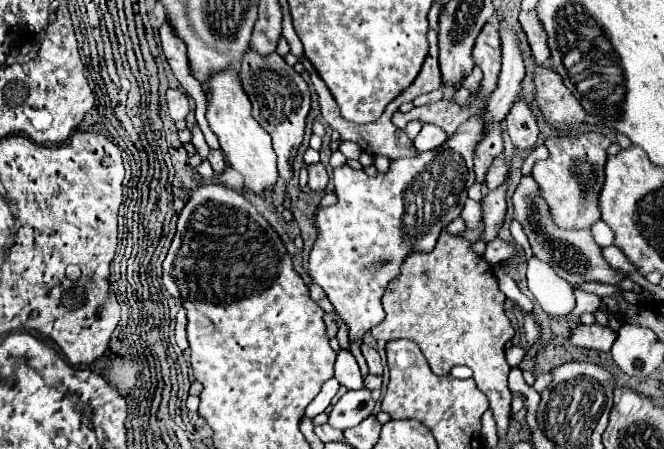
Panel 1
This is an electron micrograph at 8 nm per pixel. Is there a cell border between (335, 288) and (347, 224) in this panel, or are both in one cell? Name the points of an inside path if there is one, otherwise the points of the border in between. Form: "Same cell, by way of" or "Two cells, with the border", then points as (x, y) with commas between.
Same cell, by way of (336, 253)

